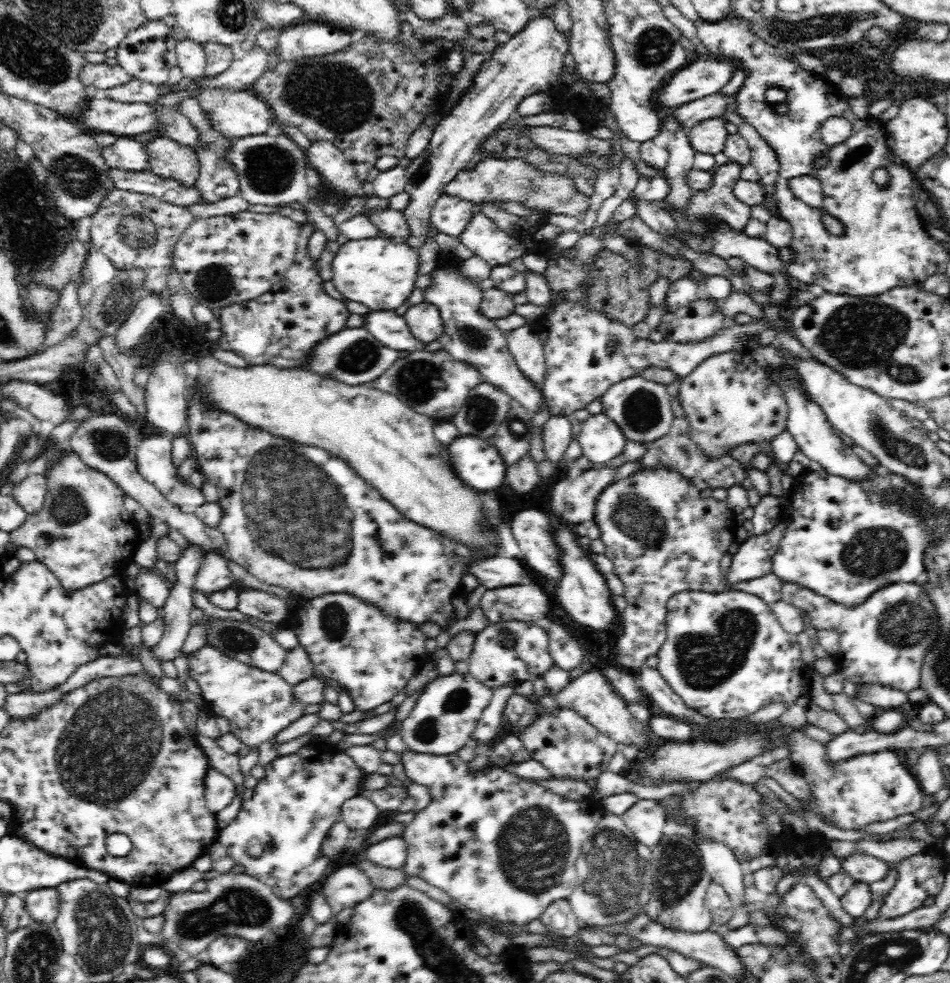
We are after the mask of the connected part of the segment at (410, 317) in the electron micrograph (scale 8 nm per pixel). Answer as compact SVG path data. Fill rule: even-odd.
M428 303L411 305L403 317L410 333L424 346L445 336L440 313Z

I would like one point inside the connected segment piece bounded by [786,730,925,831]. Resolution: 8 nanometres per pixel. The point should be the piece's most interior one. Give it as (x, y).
(851, 794)

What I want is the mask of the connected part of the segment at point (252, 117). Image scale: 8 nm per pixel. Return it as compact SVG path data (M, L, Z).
M208 89L202 91L197 98L202 111L208 118L208 123L215 131L222 133L231 140L256 134L264 134L273 122L272 109L268 103L258 98L249 89L227 91L222 89Z

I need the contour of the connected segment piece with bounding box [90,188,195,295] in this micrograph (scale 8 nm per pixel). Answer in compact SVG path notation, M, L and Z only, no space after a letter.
M114 188L114 191L108 192L104 196L101 206L91 218L90 237L92 245L102 252L103 257L110 259L118 270L142 269L144 275L146 275L146 280L143 284L146 292L163 292L163 294L168 295L166 275L170 272L168 266L173 265L173 250L182 232L185 232L186 228L192 222L195 222L193 216L185 208L174 204L167 204L150 194L130 193Z

